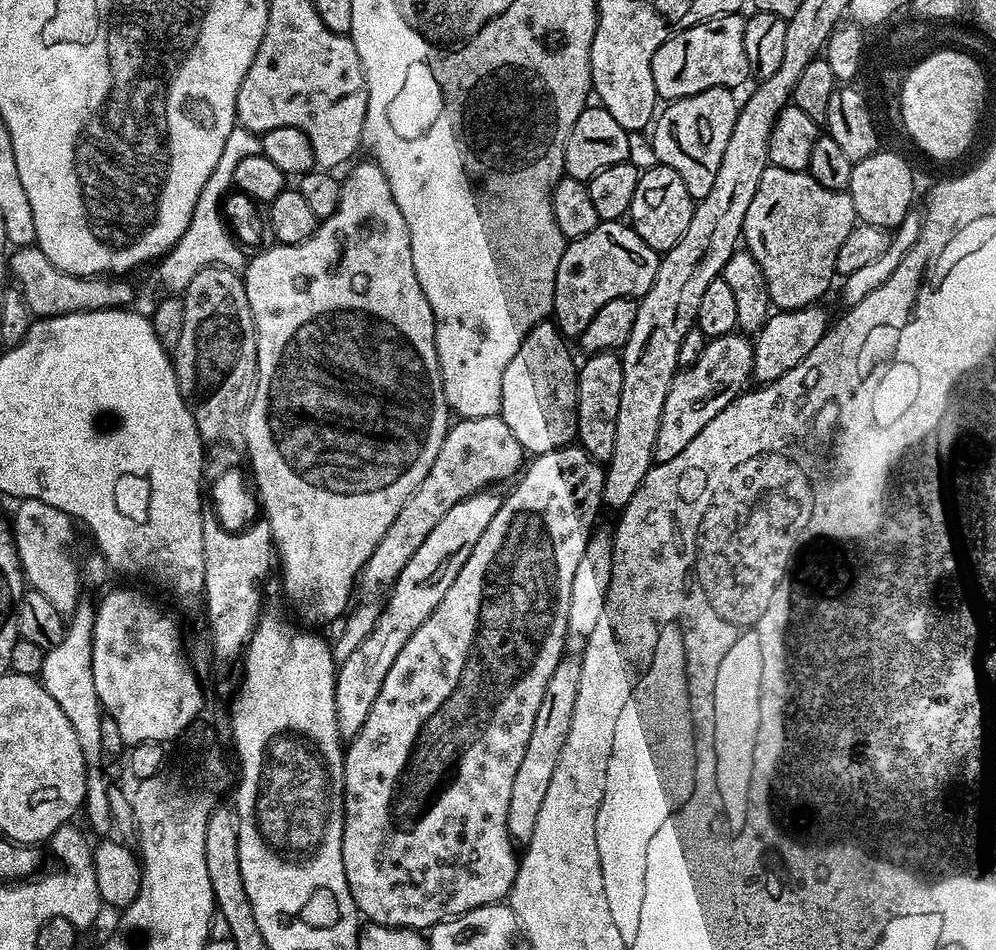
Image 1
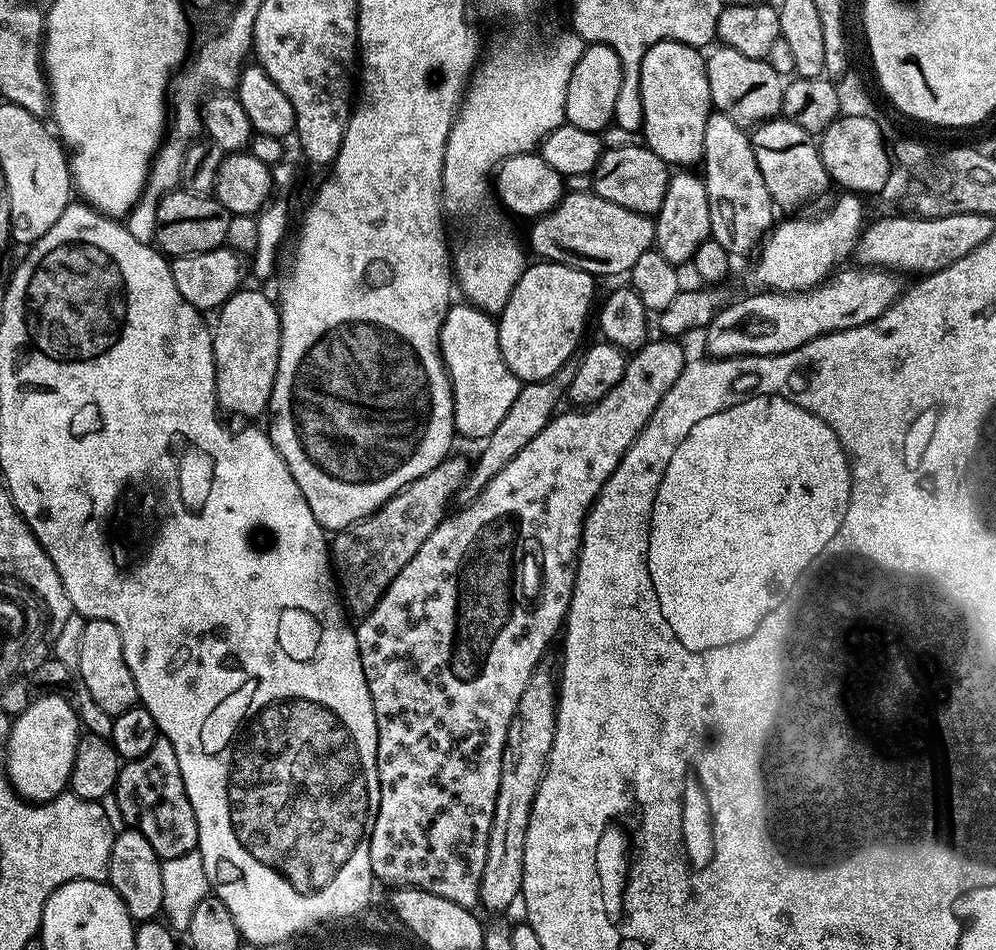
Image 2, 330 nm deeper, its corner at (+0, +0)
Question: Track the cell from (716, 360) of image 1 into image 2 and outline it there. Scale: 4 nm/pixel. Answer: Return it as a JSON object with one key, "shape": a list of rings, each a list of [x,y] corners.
{"shape":[[[860,270],[864,272],[844,272],[837,280],[829,279],[827,282],[817,284],[815,288],[801,292],[783,292],[775,290],[760,290],[757,296],[748,296],[729,308],[715,313],[708,325],[712,328],[711,348],[714,352],[728,353],[739,351],[772,352],[789,348],[795,350],[803,343],[810,343],[814,338],[860,328],[863,324],[871,324],[879,318],[888,307],[901,295],[902,287],[895,280],[897,277],[888,270]]]}

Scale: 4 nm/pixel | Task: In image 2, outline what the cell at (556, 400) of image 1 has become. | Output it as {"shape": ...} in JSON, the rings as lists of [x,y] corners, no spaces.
{"shape":[[[529,263],[518,278],[504,311],[499,313],[499,338],[501,354],[505,366],[521,382],[548,380],[566,361],[573,359],[576,347],[584,336],[584,323],[588,320],[588,311],[592,308],[592,299],[596,296],[597,277],[576,268],[573,263],[548,264]]]}

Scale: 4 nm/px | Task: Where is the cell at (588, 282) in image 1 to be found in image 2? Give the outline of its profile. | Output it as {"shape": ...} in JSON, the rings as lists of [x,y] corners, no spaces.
{"shape":[[[570,359],[550,379],[528,382],[520,388],[516,400],[512,402],[508,412],[502,417],[502,422],[483,441],[484,449],[481,450],[476,464],[474,460],[471,465],[466,482],[456,491],[454,504],[457,509],[474,503],[478,494],[482,494],[482,490],[486,490],[490,478],[494,478],[494,474],[498,474],[498,470],[502,470],[502,466],[506,466],[506,462],[513,460],[518,454],[518,450],[522,450],[522,446],[526,446],[526,442],[538,438],[541,430],[552,421],[553,416],[557,415],[558,409],[561,407],[561,405],[559,406],[560,399],[563,401],[567,397],[570,386],[574,382],[574,374],[578,374],[579,365],[579,359]]]}

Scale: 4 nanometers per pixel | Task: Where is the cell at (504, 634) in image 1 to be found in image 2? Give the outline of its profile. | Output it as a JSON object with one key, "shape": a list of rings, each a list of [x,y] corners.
{"shape":[[[657,339],[631,353],[630,359],[625,363],[622,378],[618,386],[614,386],[614,390],[607,392],[597,404],[583,410],[561,411],[553,416],[552,421],[538,434],[538,438],[526,442],[526,446],[518,450],[513,460],[506,462],[506,466],[502,466],[502,470],[498,470],[498,474],[490,478],[486,490],[478,494],[474,503],[445,515],[441,524],[430,534],[430,538],[426,538],[426,542],[418,546],[418,554],[414,554],[414,558],[410,558],[398,578],[390,582],[378,606],[374,606],[372,613],[355,625],[362,670],[368,679],[378,726],[376,765],[380,783],[380,805],[370,838],[370,866],[373,877],[379,883],[381,880],[384,884],[397,884],[400,888],[421,888],[421,893],[441,896],[443,900],[454,902],[459,908],[475,909],[480,904],[482,866],[486,866],[486,846],[490,842],[490,826],[494,822],[498,778],[502,770],[502,754],[508,741],[508,731],[512,729],[512,719],[518,710],[518,698],[522,698],[522,690],[526,690],[530,674],[534,674],[534,670],[545,659],[544,651],[547,650],[548,643],[555,638],[556,631],[558,636],[568,615],[572,591],[576,585],[580,542],[584,538],[584,520],[602,486],[614,474],[614,470],[620,465],[620,459],[628,452],[628,447],[639,438],[658,402],[662,402],[666,390],[674,386],[686,365],[681,347],[675,339]]]}

